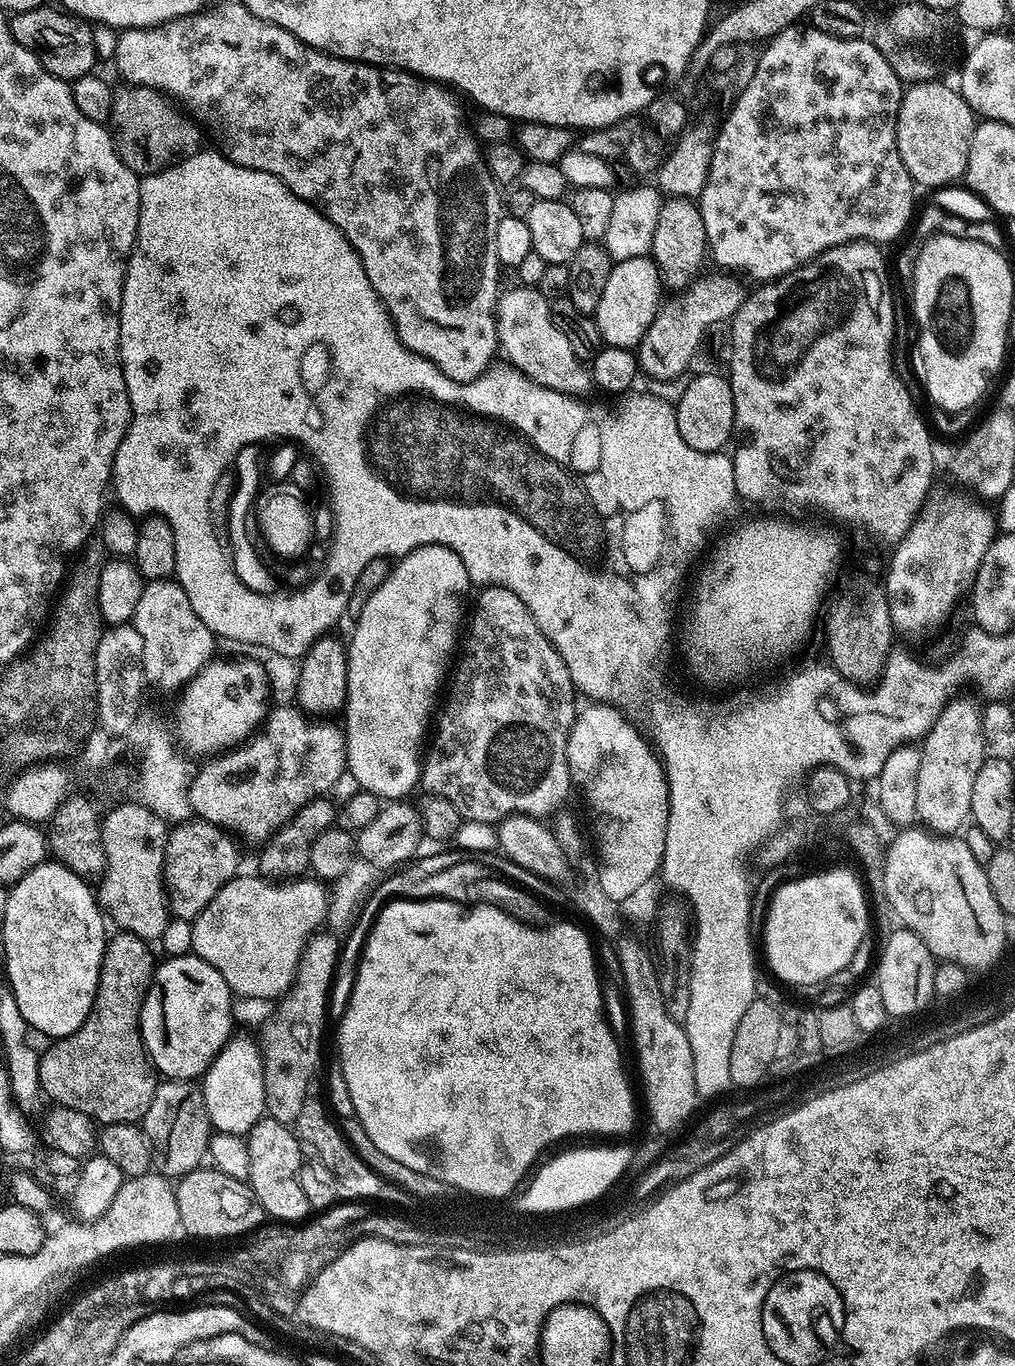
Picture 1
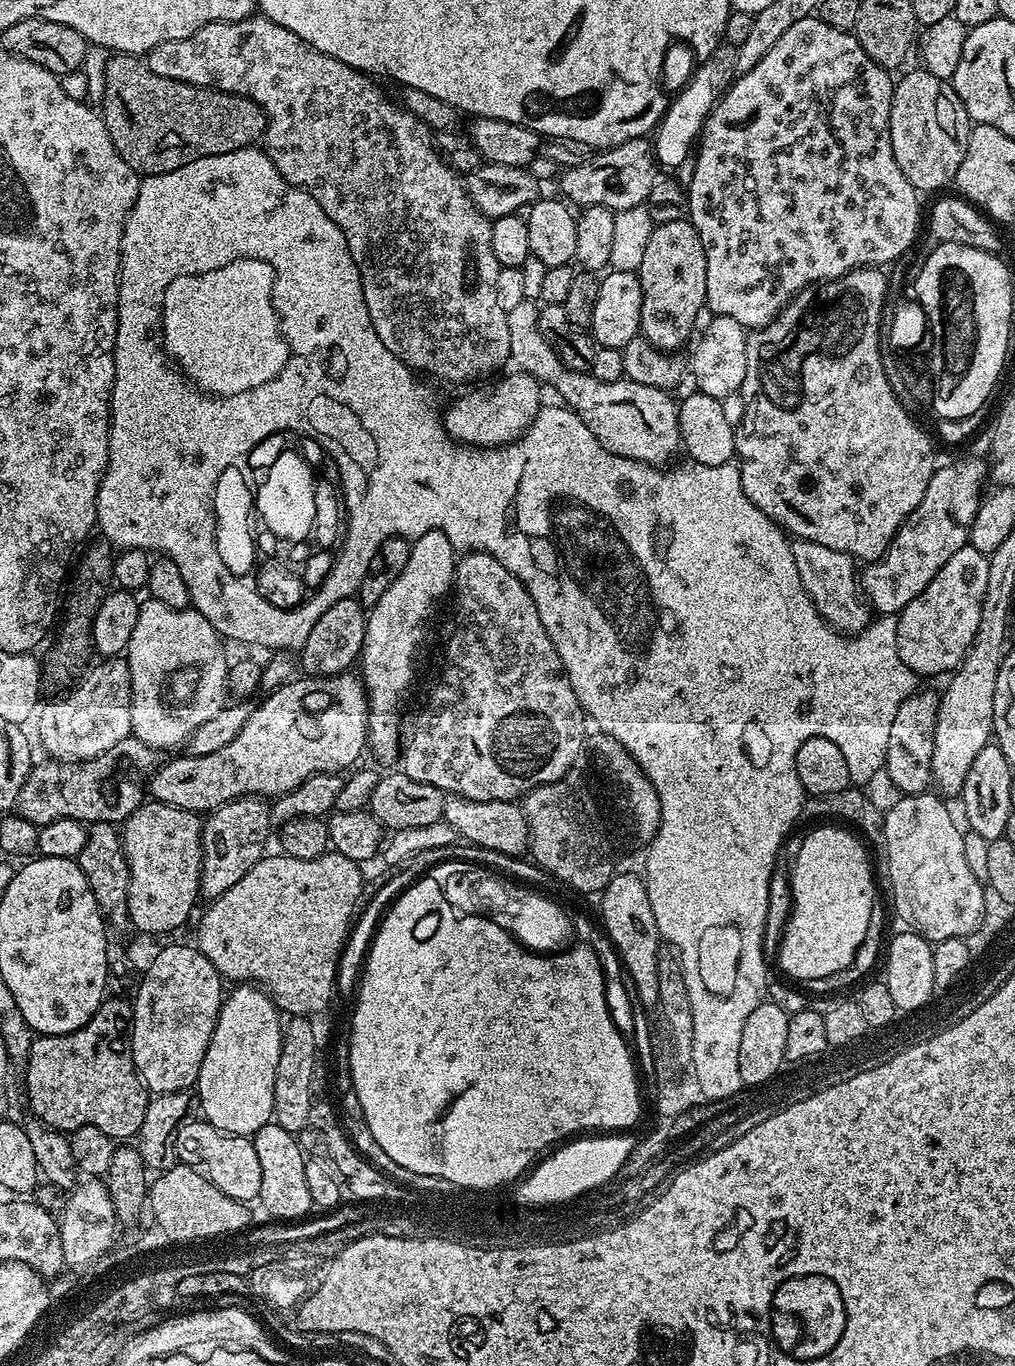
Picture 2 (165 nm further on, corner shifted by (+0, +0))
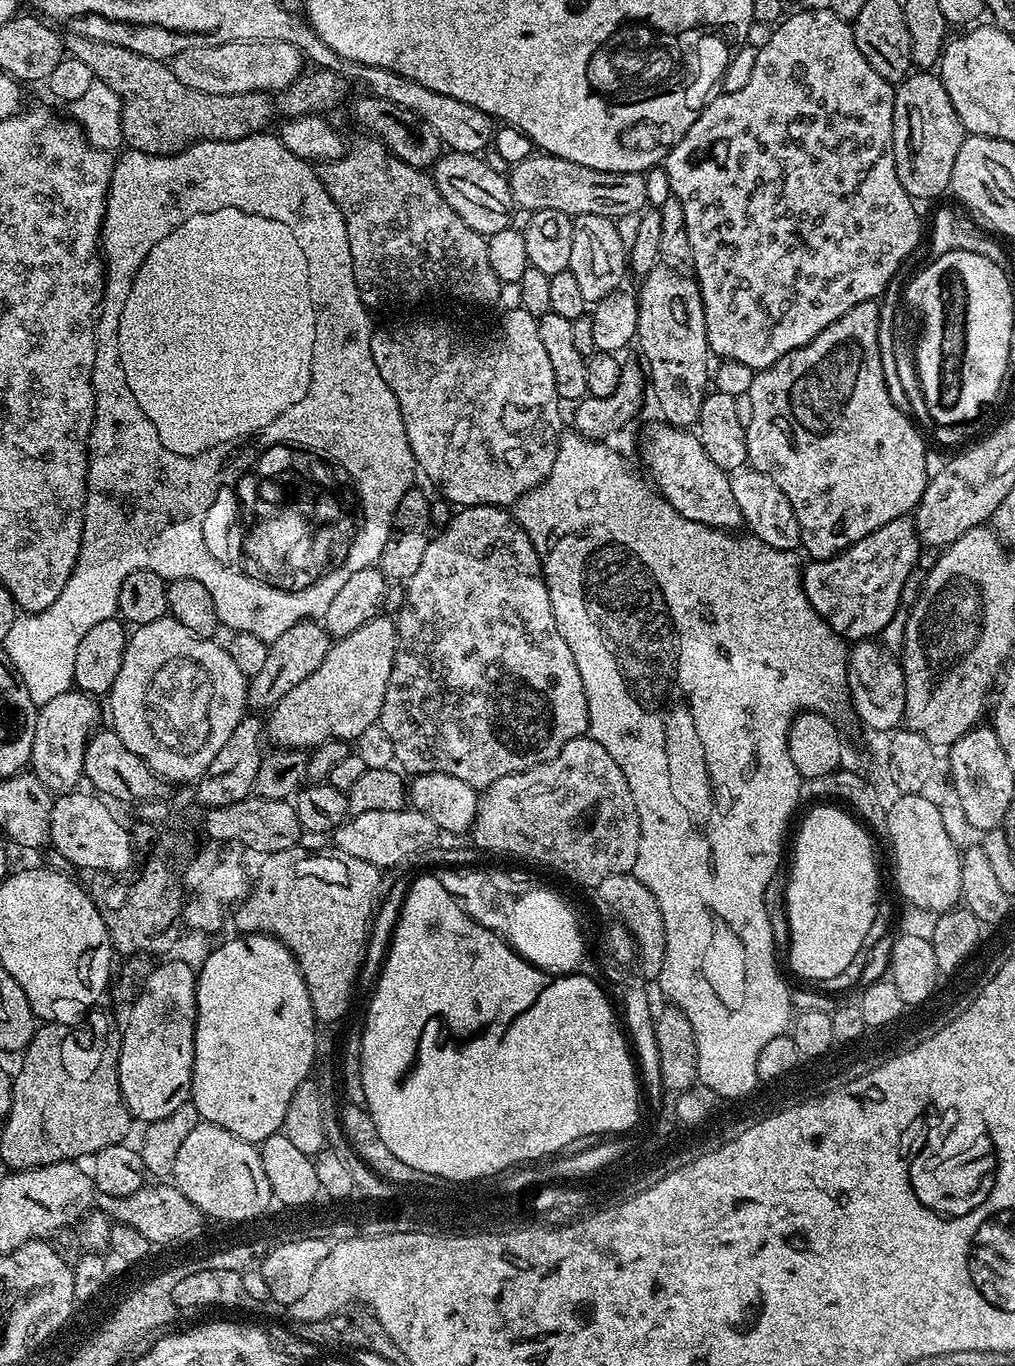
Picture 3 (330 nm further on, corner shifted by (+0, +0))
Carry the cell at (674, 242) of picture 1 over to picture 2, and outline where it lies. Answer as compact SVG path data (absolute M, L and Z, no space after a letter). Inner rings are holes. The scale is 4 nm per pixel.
M687 218L657 224L642 257L639 270L642 286L640 332L651 347L672 354L688 340L688 331L706 308L706 250L698 230Z

